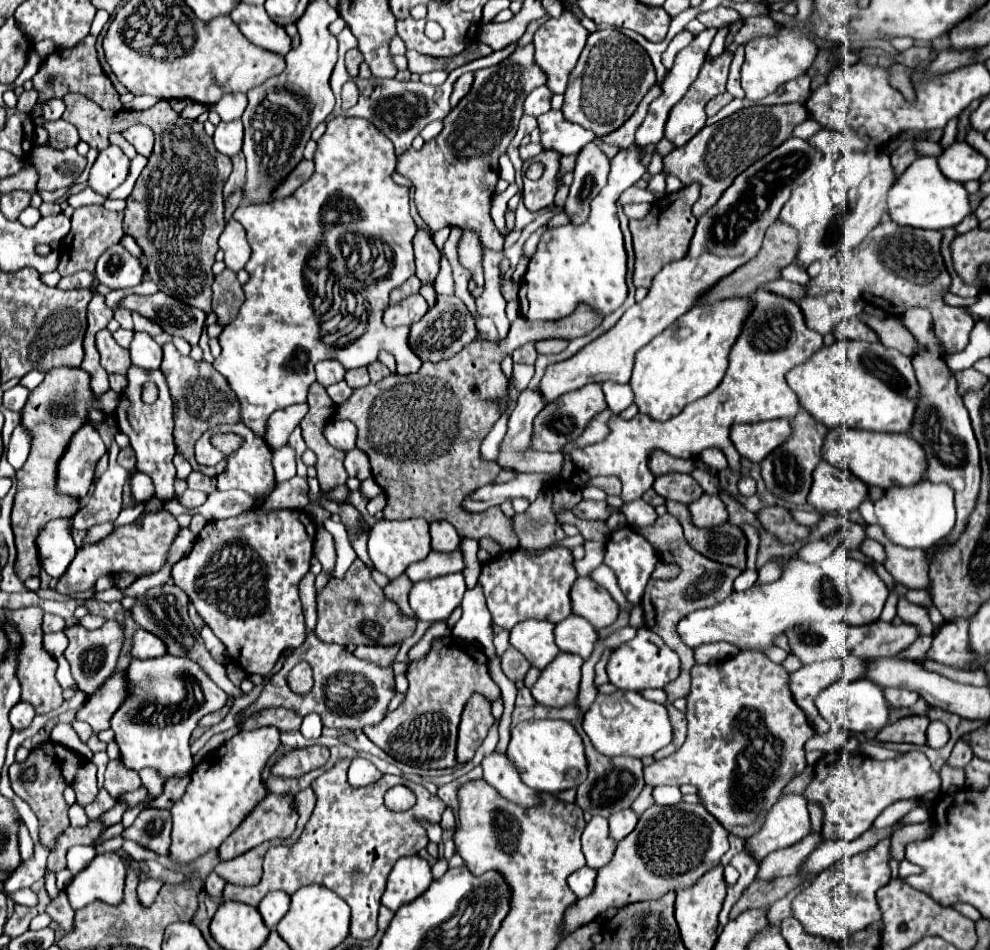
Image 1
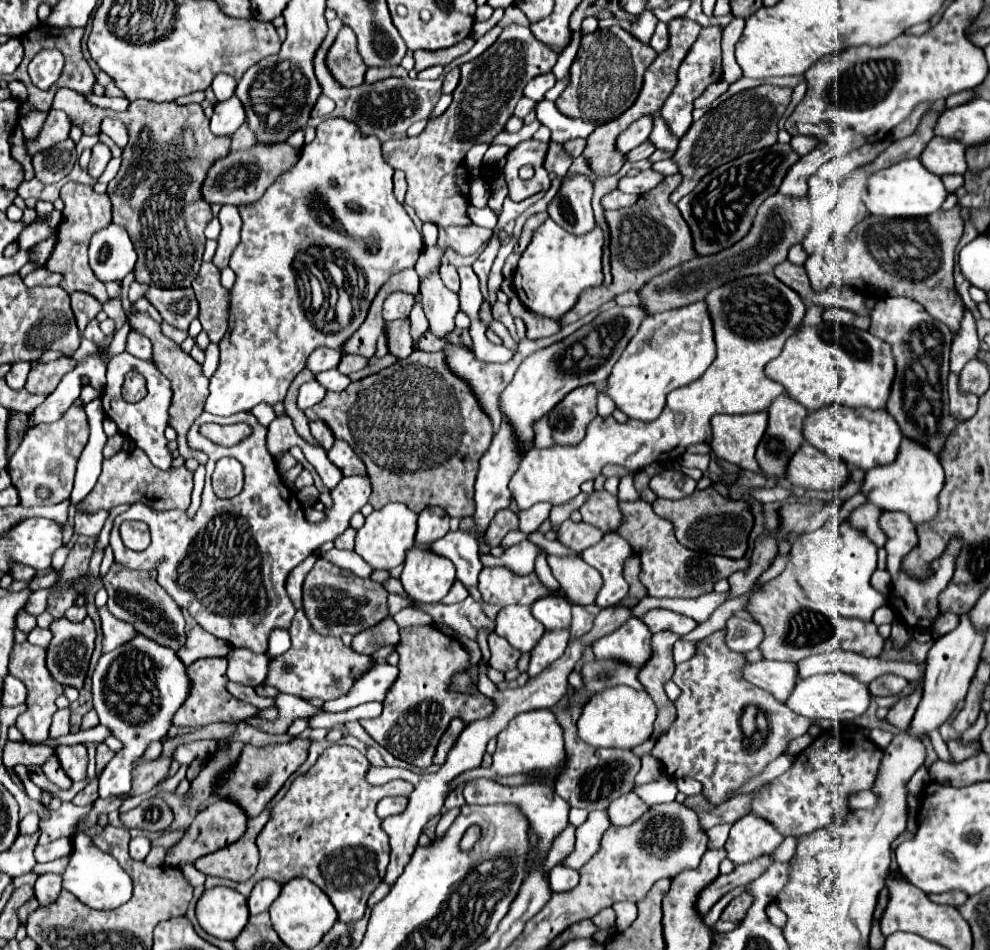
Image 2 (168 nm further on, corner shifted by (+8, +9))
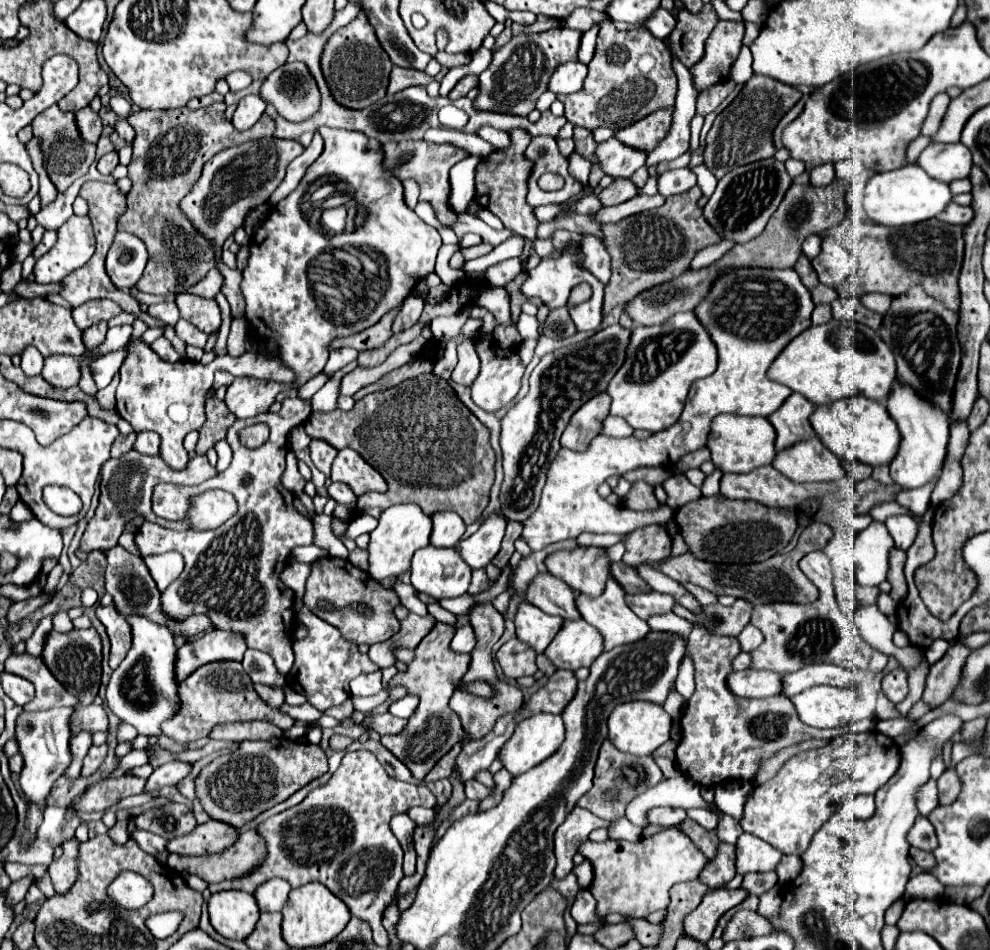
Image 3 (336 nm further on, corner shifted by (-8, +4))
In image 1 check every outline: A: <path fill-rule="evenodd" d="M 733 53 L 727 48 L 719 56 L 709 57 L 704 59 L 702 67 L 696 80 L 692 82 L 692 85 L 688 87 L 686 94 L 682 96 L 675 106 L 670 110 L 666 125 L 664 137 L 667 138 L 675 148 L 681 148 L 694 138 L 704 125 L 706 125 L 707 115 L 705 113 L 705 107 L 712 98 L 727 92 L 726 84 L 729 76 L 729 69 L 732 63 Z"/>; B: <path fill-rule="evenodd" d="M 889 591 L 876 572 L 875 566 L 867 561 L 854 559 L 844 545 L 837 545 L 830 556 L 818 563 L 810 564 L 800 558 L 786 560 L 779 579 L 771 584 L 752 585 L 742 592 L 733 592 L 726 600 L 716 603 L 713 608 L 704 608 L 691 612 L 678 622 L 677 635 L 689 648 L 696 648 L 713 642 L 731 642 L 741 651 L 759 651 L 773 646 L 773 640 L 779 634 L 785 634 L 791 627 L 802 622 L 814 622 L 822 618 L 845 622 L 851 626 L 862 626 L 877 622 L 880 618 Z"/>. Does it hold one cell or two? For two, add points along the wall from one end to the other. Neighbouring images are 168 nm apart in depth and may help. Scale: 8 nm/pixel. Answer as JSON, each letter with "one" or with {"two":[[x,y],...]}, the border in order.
{"A":"one","B":"one"}

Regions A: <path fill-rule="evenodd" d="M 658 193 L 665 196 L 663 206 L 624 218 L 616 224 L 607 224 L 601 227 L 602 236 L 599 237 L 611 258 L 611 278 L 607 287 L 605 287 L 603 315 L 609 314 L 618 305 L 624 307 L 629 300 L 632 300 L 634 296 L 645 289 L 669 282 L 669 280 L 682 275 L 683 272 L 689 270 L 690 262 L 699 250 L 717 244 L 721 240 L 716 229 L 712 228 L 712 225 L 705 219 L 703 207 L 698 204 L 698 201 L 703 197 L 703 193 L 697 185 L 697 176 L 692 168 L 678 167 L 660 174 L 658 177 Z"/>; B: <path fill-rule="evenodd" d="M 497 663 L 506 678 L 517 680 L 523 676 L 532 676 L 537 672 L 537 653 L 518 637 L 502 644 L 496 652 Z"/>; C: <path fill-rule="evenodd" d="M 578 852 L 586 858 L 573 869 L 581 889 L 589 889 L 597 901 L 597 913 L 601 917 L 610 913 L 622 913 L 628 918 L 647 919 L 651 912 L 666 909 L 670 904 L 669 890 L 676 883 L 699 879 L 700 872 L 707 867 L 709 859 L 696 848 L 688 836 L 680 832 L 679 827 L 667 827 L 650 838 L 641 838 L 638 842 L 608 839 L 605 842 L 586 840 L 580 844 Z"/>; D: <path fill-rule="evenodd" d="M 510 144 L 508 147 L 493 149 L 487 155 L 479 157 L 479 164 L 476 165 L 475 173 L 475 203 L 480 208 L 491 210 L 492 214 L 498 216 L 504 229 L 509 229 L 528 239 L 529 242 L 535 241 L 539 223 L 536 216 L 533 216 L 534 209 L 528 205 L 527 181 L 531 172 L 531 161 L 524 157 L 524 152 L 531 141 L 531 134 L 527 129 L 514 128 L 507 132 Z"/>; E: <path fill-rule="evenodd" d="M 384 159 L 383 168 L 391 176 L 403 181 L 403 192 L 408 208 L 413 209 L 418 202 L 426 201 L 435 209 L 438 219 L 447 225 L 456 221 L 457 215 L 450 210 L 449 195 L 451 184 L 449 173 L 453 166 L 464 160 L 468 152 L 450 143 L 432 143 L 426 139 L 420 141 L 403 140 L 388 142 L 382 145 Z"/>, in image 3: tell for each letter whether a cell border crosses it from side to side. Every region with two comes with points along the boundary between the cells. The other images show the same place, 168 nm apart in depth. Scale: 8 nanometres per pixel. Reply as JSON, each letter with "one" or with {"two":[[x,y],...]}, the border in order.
{"A":{"two":[[696,185],[682,193],[665,197]]},"B":"one","C":{"two":[[585,859],[593,867],[593,878],[589,888]]},"D":"one","E":{"two":[[403,181],[408,178],[414,180],[418,187],[420,199]]}}

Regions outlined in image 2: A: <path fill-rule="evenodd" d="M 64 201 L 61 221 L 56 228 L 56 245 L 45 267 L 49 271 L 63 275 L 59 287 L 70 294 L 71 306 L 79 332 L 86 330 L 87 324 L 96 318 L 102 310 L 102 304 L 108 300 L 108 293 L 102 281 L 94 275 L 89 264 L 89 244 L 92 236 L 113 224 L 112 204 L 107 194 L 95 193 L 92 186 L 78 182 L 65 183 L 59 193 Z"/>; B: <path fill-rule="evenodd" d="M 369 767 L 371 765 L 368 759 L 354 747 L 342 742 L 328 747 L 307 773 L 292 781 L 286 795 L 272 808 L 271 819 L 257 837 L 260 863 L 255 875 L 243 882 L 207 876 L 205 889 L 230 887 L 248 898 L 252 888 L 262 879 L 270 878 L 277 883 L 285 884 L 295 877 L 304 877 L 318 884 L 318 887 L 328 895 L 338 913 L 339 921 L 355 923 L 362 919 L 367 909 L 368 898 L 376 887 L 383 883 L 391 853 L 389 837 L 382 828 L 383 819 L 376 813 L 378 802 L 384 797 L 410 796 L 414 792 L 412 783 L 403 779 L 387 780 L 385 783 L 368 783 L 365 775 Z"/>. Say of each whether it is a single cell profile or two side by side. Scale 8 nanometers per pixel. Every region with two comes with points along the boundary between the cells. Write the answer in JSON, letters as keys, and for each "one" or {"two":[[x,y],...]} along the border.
{"A":{"two":[[70,294],[75,291],[87,292],[101,304]]},"B":"one"}

